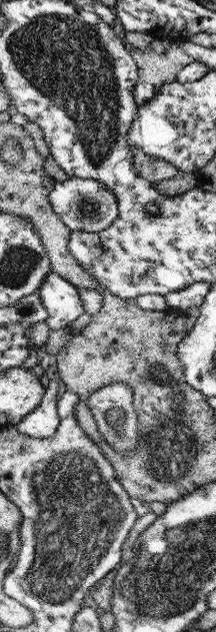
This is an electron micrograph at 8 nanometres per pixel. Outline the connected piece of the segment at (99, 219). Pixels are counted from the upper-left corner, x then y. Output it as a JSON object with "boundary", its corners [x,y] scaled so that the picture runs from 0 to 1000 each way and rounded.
{"boundary":[[[347,280],[310,286],[269,286],[231,305],[231,313],[255,334],[343,366],[449,369],[505,359],[546,343],[542,310],[454,283]]]}

